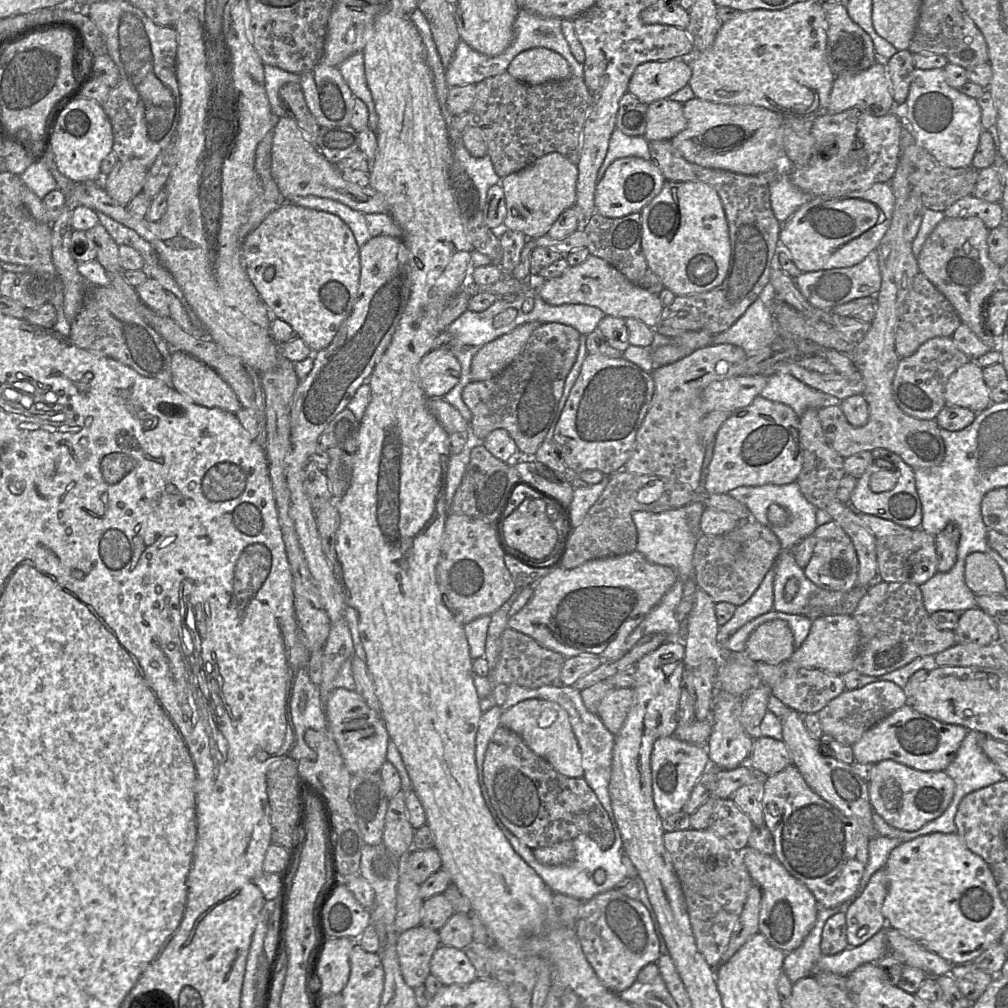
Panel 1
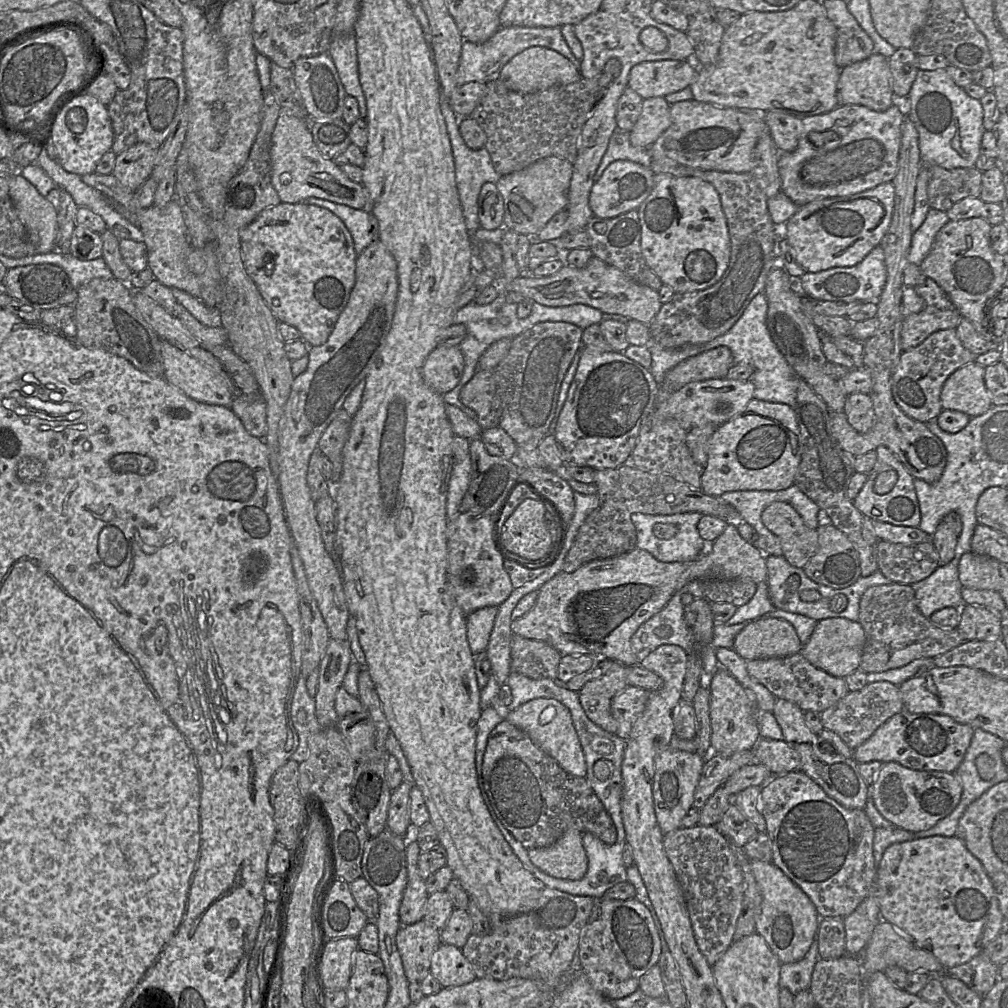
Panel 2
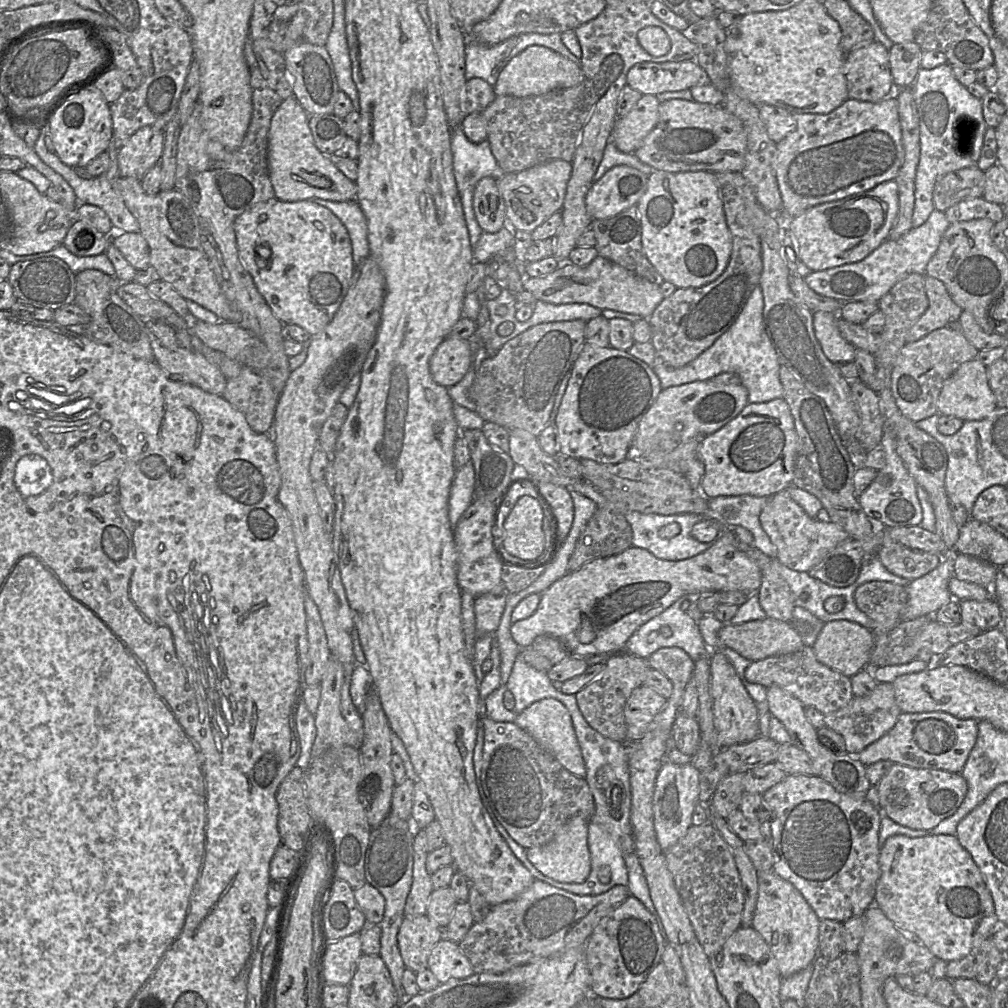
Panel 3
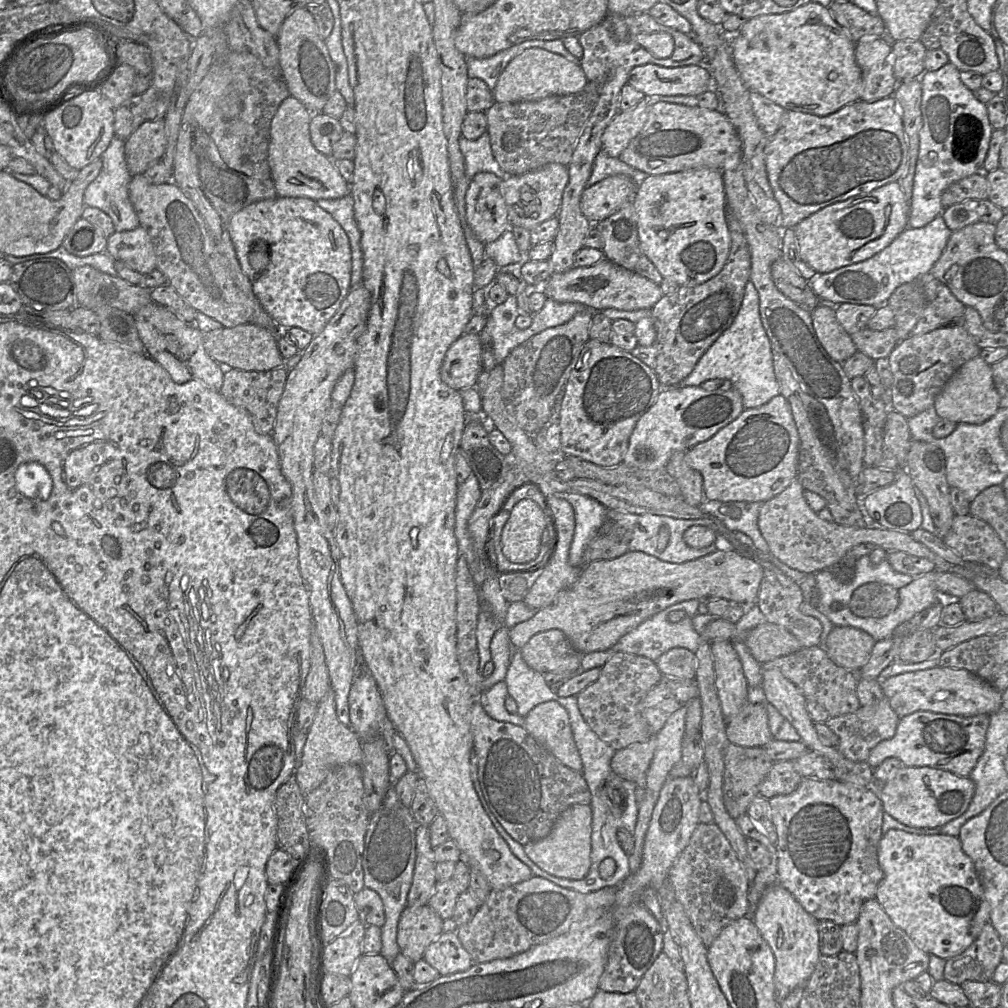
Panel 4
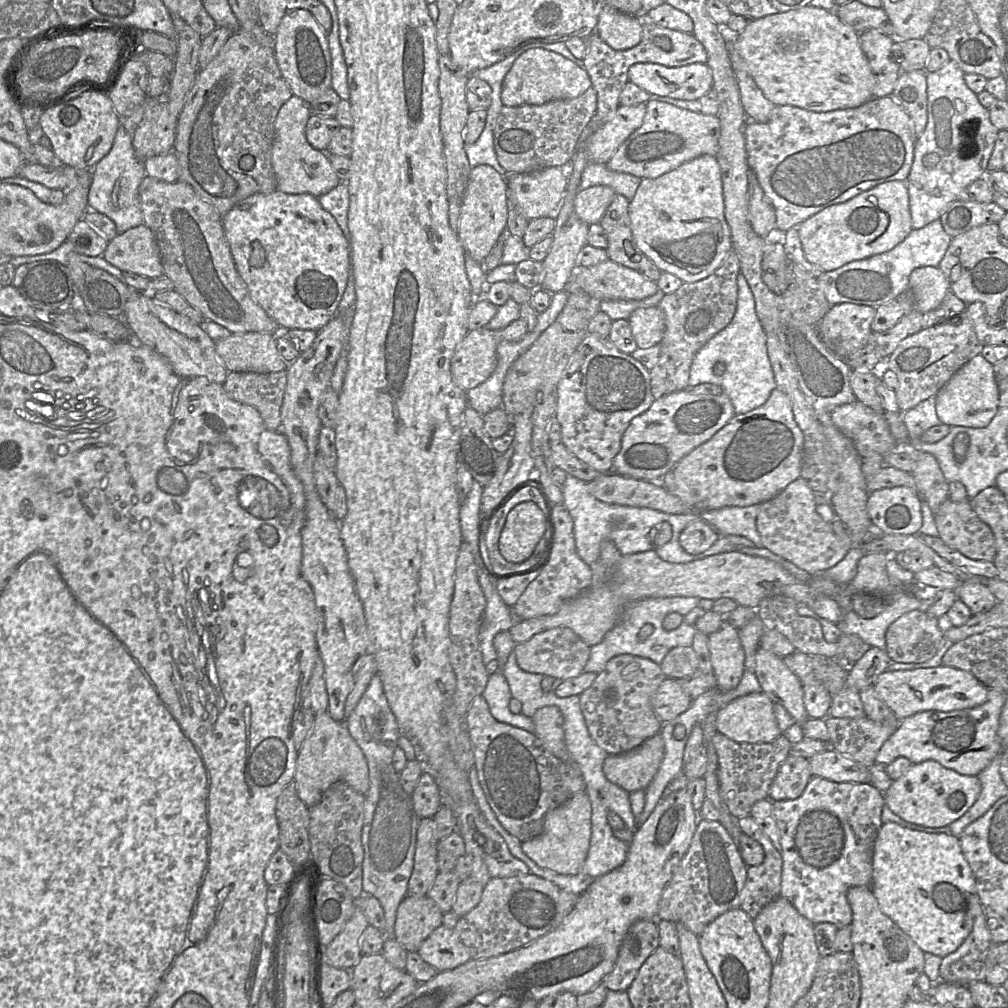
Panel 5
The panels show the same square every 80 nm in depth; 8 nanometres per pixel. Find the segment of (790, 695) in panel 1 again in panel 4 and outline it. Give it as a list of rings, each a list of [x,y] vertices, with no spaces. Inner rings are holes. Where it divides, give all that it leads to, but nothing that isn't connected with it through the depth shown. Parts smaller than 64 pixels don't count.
[[[822,646],[801,648],[799,651],[773,659],[765,664],[777,668],[804,695],[806,701],[821,704],[830,717],[855,712],[860,706],[857,696],[858,674],[836,665]]]

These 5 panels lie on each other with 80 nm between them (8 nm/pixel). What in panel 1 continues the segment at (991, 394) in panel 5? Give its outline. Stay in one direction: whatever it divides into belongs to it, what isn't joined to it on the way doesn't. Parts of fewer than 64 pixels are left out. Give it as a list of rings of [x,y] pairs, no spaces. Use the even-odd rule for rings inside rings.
[[[969,361],[949,378],[944,390],[946,405],[967,408],[975,413],[985,410],[992,402],[983,378],[983,368]]]

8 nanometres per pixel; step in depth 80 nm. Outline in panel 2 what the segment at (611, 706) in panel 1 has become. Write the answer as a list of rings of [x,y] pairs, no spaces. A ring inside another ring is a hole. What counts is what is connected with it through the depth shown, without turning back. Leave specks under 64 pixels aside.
[[[627,686],[611,701],[611,713],[618,723],[616,735],[625,741],[629,738],[632,727],[645,710],[650,691],[640,687]]]

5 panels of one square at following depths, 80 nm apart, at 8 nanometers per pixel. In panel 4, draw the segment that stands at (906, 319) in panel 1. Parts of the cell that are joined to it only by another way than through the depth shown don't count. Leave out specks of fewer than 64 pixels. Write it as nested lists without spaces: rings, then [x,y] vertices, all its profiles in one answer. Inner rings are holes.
[[[940,284],[937,297],[927,302],[920,318],[911,331],[911,335],[921,335],[947,325],[963,317],[966,306],[950,291]]]

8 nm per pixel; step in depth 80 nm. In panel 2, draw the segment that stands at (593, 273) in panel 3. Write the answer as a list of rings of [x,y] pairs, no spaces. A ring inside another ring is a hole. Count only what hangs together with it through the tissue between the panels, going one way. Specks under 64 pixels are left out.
[[[593,256],[582,267],[565,264],[556,274],[546,277],[535,277],[523,274],[514,280],[496,282],[500,291],[516,292],[526,299],[547,307],[564,307],[583,304],[600,310],[603,314],[617,314],[639,321],[649,326],[662,307],[659,292],[641,285],[616,267]]]

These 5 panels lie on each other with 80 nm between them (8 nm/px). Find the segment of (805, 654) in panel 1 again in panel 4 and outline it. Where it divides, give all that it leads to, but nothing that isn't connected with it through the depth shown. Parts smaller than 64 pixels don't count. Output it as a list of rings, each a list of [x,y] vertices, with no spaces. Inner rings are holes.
[[[834,626],[820,646],[836,665],[858,673],[869,659],[874,644],[873,637],[860,629]]]

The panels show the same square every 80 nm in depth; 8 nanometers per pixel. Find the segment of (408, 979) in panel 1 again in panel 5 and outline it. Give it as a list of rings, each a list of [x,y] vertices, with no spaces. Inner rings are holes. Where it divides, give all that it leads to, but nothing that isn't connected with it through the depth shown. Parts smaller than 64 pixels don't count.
[[[408,894],[397,909],[394,938],[408,952],[418,952],[430,934],[443,925],[443,915],[428,895]]]

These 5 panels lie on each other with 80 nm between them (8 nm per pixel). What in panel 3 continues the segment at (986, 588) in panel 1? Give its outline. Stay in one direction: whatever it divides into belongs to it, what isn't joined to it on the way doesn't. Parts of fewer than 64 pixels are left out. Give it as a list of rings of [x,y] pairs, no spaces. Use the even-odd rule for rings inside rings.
[[[959,554],[955,560],[954,577],[990,588],[994,585],[999,568],[979,558]]]

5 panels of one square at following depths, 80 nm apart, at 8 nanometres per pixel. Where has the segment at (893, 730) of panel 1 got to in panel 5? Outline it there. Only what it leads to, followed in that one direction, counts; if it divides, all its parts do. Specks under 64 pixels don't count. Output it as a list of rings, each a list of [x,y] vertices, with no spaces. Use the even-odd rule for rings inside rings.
[[[989,689],[986,701],[976,707],[949,712],[923,711],[900,720],[893,734],[883,743],[876,754],[875,763],[887,765],[898,757],[905,757],[912,764],[933,760],[962,775],[977,776],[1002,749],[998,738],[1000,714],[1007,692]]]

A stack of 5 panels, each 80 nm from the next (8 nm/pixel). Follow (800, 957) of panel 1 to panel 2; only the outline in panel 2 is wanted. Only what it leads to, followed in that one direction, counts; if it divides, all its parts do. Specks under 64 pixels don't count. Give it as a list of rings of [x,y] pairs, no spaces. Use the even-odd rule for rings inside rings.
[[[817,937],[803,959],[781,965],[780,989],[786,988],[793,995],[810,988],[812,973],[817,961],[821,959]]]

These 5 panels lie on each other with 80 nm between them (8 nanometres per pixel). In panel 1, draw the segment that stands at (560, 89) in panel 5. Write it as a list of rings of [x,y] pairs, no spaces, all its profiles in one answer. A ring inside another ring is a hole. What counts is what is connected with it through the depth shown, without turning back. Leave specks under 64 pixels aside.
[[[543,47],[519,53],[506,72],[529,85],[540,85],[572,76],[568,62],[557,52]]]

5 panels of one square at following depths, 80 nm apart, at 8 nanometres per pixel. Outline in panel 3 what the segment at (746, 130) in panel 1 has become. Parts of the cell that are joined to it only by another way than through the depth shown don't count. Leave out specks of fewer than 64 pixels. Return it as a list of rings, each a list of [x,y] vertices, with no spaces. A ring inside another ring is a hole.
[[[672,99],[659,105],[656,126],[634,154],[654,170],[667,172],[740,172],[745,165],[747,133],[743,123],[721,105]]]

